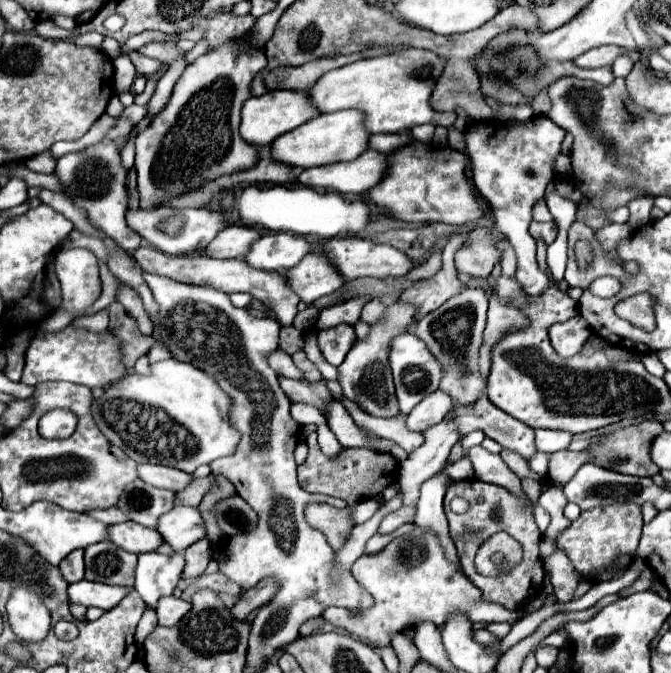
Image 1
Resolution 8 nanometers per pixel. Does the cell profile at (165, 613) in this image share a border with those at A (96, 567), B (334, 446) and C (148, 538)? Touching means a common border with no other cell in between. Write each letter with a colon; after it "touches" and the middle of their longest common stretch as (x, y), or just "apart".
A: apart
B: apart
C: apart

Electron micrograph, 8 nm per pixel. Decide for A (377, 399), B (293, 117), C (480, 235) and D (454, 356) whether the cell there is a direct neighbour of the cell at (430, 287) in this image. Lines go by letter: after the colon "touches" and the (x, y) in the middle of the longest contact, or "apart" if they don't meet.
A: touches (412, 303)
B: apart
C: touches (460, 250)
D: touches (442, 304)

